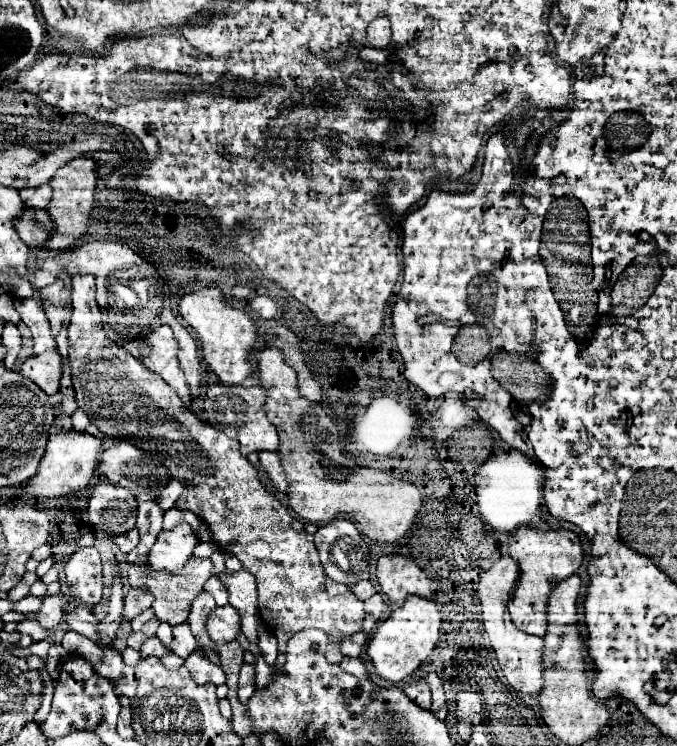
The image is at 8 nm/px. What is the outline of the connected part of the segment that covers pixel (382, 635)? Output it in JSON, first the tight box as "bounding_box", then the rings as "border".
{"bounding_box":[366,596,440,684],"border":[[[408,596],[404,606],[396,608],[386,622],[378,626],[378,630],[370,636],[366,654],[370,656],[374,670],[380,678],[398,684],[406,676],[410,676],[436,648],[438,634],[440,634],[440,624],[438,614],[436,614],[436,604],[432,600],[420,598],[420,596]]]}

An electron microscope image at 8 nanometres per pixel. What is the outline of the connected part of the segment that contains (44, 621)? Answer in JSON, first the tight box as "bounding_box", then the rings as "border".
{"bounding_box":[36,596,66,630],"border":[[[48,596],[44,602],[42,602],[42,608],[36,612],[36,622],[46,628],[46,630],[52,630],[56,628],[60,622],[62,622],[62,616],[64,616],[64,608],[66,608],[66,600],[60,598],[60,596]]]}

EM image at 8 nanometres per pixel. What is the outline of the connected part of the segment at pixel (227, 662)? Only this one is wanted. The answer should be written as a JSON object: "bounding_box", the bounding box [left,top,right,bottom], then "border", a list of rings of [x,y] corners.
{"bounding_box":[216,640,244,700],"border":[[[234,640],[234,642],[228,642],[228,644],[216,644],[216,652],[220,656],[220,664],[226,672],[226,686],[230,688],[228,690],[228,700],[234,700],[238,698],[236,696],[236,688],[238,688],[238,670],[240,666],[244,664],[244,650],[242,646]]]}

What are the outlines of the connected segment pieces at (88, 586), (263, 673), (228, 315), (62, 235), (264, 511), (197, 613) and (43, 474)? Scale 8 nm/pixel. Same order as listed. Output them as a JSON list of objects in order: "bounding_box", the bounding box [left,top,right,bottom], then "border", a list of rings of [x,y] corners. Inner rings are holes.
[{"bounding_box":[64,546,102,606],"border":[[[94,546],[76,550],[64,566],[64,578],[72,588],[72,598],[86,606],[96,606],[102,600],[102,562]]]},{"bounding_box":[256,654,272,688],"border":[[[260,654],[256,658],[256,688],[264,688],[264,682],[268,682],[270,676],[272,676],[272,666],[268,666],[264,656]]]},{"bounding_box":[178,288,256,384],"border":[[[202,288],[198,292],[190,292],[190,294],[184,294],[180,298],[180,304],[178,304],[178,314],[180,318],[184,320],[184,324],[188,328],[194,330],[194,334],[198,336],[200,340],[200,348],[202,348],[202,358],[206,360],[208,368],[224,382],[224,384],[242,384],[252,372],[254,372],[254,366],[252,366],[252,346],[256,342],[256,322],[248,316],[248,312],[244,310],[238,310],[238,308],[232,308],[220,294],[218,288]]]},{"bounding_box":[42,158,98,250],"border":[[[74,158],[66,166],[62,166],[52,178],[50,178],[50,188],[52,188],[52,198],[46,206],[46,212],[50,220],[54,222],[54,230],[50,238],[44,242],[42,248],[46,250],[66,250],[76,244],[76,240],[86,232],[88,228],[88,218],[94,208],[94,186],[96,186],[96,168],[98,164],[90,158]]]},{"bounding_box":[68,276,362,668],"border":[[[72,276],[68,358],[78,406],[92,422],[102,420],[104,436],[128,440],[144,452],[156,454],[168,468],[170,478],[186,484],[176,506],[198,514],[210,526],[214,542],[222,546],[220,550],[234,554],[242,562],[242,568],[256,578],[260,620],[278,640],[276,668],[282,668],[286,662],[286,642],[304,628],[324,630],[332,638],[328,662],[340,664],[340,640],[362,630],[362,602],[348,586],[324,576],[312,534],[304,530],[304,524],[274,494],[264,490],[258,470],[240,454],[238,442],[228,440],[224,432],[214,430],[190,414],[156,372],[148,370],[122,346],[106,338],[94,292],[96,284],[92,276]]]},{"bounding_box":[188,592,216,648],"border":[[[202,592],[200,598],[196,598],[192,602],[192,608],[190,608],[190,616],[188,616],[188,624],[192,628],[192,634],[196,636],[196,642],[202,646],[202,648],[214,648],[214,642],[208,640],[208,632],[206,632],[206,618],[208,614],[216,608],[216,602],[214,598],[208,594],[208,592]]]},{"bounding_box":[20,432,102,500],"border":[[[56,432],[48,438],[46,454],[40,462],[38,474],[26,482],[26,486],[20,486],[22,492],[28,492],[36,500],[42,498],[62,498],[68,492],[78,492],[86,488],[94,476],[94,470],[98,466],[98,456],[102,452],[102,440],[94,438],[86,432]]]}]

